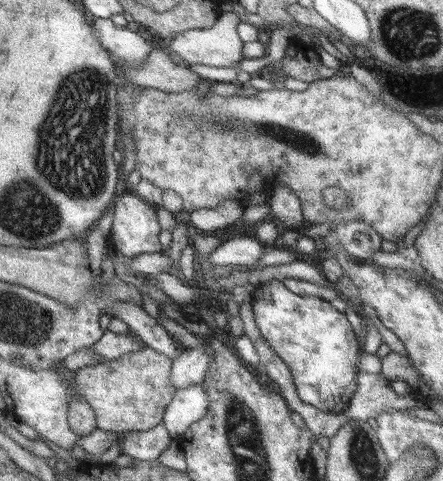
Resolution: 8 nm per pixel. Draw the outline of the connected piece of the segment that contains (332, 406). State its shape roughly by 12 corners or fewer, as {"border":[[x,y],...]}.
{"border":[[272,279],[257,329],[320,411],[348,410],[357,337],[345,313]]}

